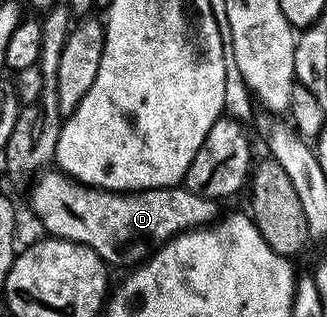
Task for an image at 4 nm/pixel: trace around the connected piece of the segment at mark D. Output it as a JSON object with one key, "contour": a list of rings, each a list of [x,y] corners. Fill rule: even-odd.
{"contour":[[[42,171],[33,178],[30,209],[51,237],[63,237],[84,243],[100,255],[107,266],[134,267],[147,256],[149,247],[165,245],[189,229],[201,229],[217,220],[219,202],[212,197],[196,195],[181,184],[163,189],[138,189],[135,193],[114,193],[83,185],[61,171]]]}

